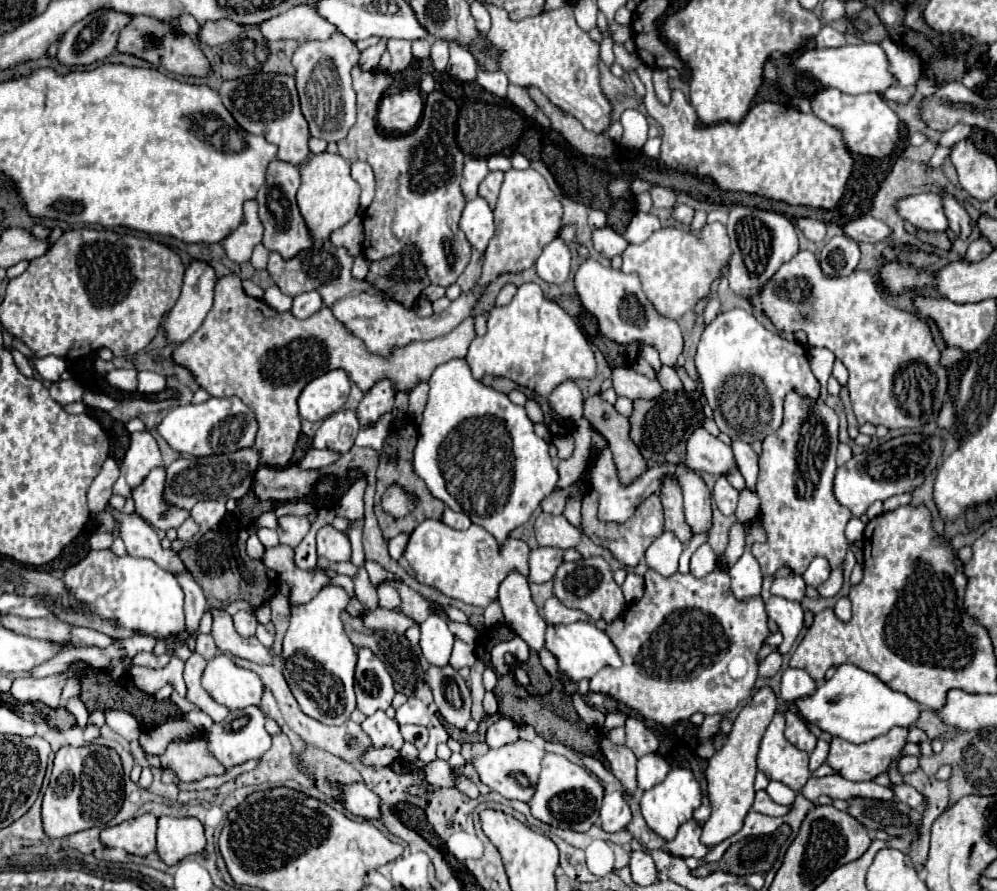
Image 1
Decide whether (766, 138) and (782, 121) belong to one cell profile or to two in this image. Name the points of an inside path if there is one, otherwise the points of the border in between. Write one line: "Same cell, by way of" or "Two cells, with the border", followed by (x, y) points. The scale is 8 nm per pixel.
Same cell, by way of (774, 130)

